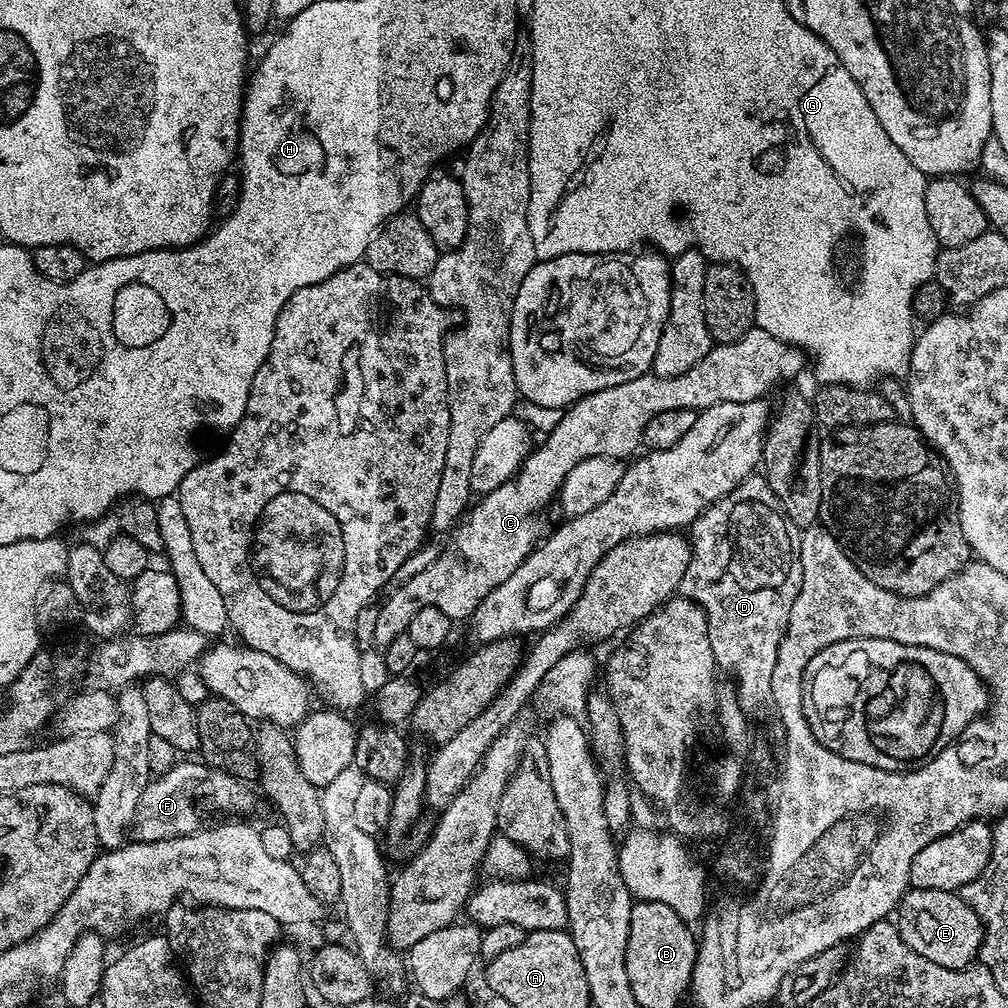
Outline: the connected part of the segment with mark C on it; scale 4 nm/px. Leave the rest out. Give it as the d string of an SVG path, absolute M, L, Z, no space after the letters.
M753 326L742 338L729 344L713 346L710 354L706 354L706 358L702 358L702 362L698 362L698 366L690 366L690 370L686 370L686 374L678 374L670 378L651 374L639 376L630 382L622 382L613 388L598 390L594 394L577 400L561 415L565 416L553 426L552 433L544 440L544 445L541 448L540 445L533 447L532 453L525 458L524 464L512 479L507 480L502 486L498 486L498 490L483 493L467 509L466 515L459 521L455 531L451 533L451 536L453 535L452 541L441 547L437 560L426 567L424 573L410 578L409 581L397 583L383 597L383 599L385 598L384 605L380 604L377 607L377 630L380 631L380 644L385 644L388 647L394 638L407 632L408 621L414 618L418 606L432 605L452 622L462 619L463 616L464 619L471 617L472 611L480 605L482 598L486 598L486 594L490 594L490 590L494 590L494 586L506 582L506 578L510 578L510 574L514 574L514 570L518 570L518 566L522 566L524 559L536 547L541 539L540 520L536 515L539 514L540 508L546 507L550 502L553 503L554 498L560 493L563 480L570 470L583 459L609 454L615 454L620 458L631 457L637 451L635 448L641 447L646 422L650 422L650 418L654 418L666 410L690 410L691 408L703 410L712 404L750 402L767 397L767 392L775 384L780 384L783 380L794 379L803 370L804 360L806 364L806 356L801 349L774 338L774 334L766 334L766 330Z

